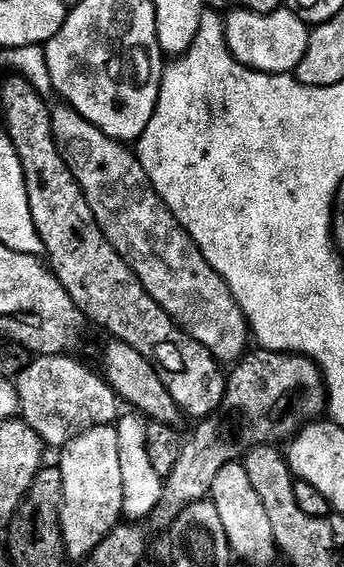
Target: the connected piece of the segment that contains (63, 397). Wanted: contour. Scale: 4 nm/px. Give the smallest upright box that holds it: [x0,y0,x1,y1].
[16,356,120,448]

